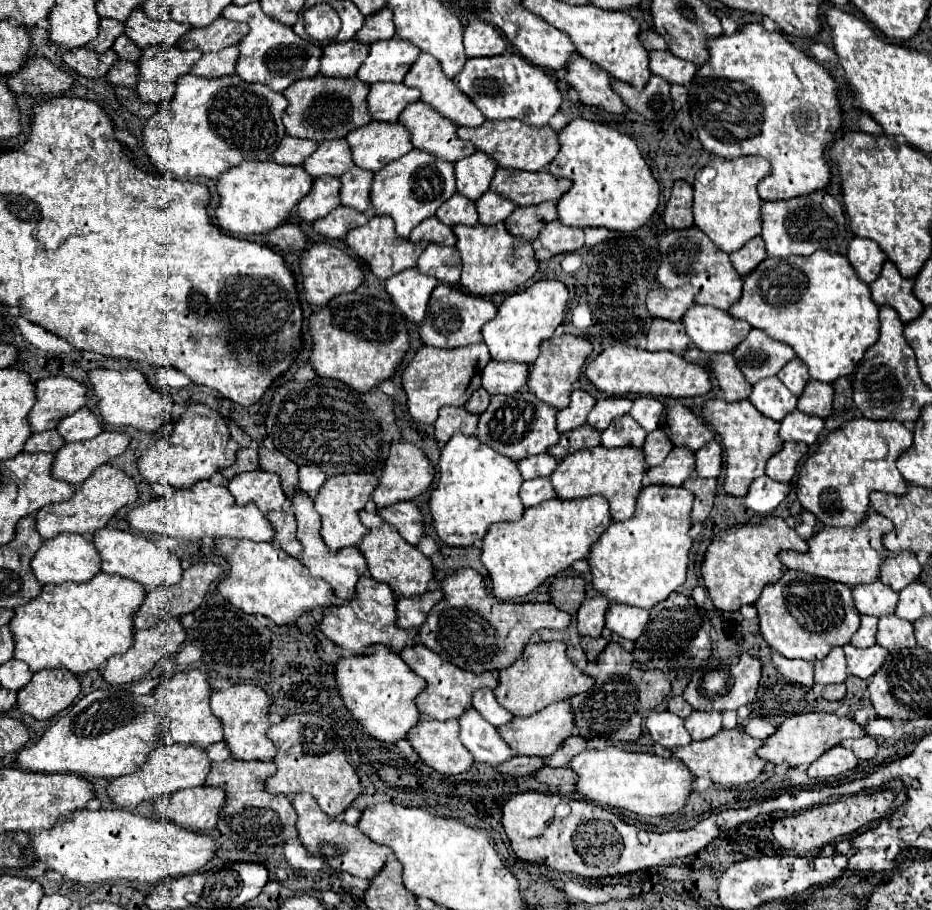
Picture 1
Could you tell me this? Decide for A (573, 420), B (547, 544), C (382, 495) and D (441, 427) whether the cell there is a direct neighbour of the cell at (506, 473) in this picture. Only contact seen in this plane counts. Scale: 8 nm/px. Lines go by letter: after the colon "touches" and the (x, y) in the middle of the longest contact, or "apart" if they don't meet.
A: apart
B: touches (503, 521)
C: touches (434, 479)
D: touches (457, 432)

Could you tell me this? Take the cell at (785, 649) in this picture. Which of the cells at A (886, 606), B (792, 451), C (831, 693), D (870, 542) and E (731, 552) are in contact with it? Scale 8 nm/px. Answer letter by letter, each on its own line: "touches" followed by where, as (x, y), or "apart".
A: touches (853, 601)
B: apart
C: apart
D: touches (818, 576)
E: touches (769, 583)

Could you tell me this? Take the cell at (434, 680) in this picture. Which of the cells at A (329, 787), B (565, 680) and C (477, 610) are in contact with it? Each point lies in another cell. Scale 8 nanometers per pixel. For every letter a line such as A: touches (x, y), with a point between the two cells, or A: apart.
A: apart
B: touches (497, 680)
C: touches (454, 663)

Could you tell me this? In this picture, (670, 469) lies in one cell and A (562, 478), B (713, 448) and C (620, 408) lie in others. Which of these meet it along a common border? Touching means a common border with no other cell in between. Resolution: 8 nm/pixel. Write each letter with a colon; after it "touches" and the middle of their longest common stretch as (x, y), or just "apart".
A: touches (643, 475)
B: touches (695, 463)
C: apart

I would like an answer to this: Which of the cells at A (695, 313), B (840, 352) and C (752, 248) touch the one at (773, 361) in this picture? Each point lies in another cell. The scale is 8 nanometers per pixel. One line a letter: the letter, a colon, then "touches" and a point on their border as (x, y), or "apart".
A: touches (742, 340)
B: touches (775, 339)
C: apart

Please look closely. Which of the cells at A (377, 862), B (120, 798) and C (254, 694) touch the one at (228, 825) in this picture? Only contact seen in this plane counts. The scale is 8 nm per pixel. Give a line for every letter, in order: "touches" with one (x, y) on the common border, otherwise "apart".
A: touches (296, 815)
B: touches (208, 773)
C: touches (251, 759)

